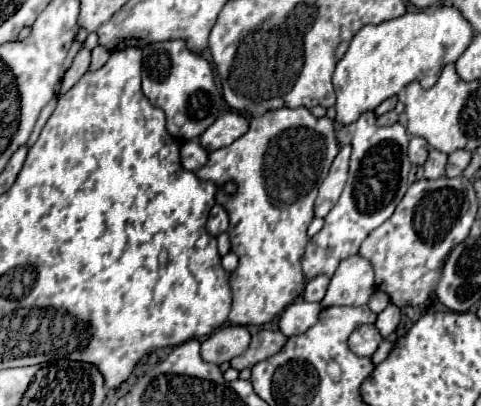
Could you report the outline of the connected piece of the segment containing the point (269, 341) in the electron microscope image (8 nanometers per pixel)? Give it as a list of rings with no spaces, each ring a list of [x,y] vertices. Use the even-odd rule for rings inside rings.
[[[259,331],[253,335],[251,345],[245,353],[241,353],[239,357],[231,359],[231,367],[241,371],[245,367],[253,367],[259,361],[271,357],[273,353],[277,353],[277,349],[281,349],[281,345],[287,341],[287,337],[281,331]]]

